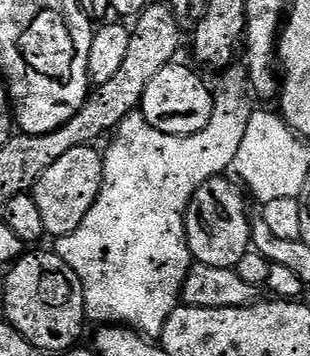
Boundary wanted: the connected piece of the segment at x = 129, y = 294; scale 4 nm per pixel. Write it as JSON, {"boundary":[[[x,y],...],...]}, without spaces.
{"boundary":[[[232,63],[223,70],[218,81],[219,89],[217,85],[214,90],[215,106],[209,123],[188,137],[165,135],[149,127],[142,112],[130,113],[115,130],[110,138],[111,146],[103,153],[103,186],[93,207],[89,207],[89,215],[81,219],[81,227],[77,227],[77,231],[54,242],[54,253],[69,263],[81,283],[86,307],[84,316],[90,322],[121,324],[149,339],[157,339],[162,336],[169,315],[180,304],[181,286],[193,264],[187,246],[187,205],[197,187],[226,174],[226,169],[234,166],[253,112],[247,71],[242,64]]]}

